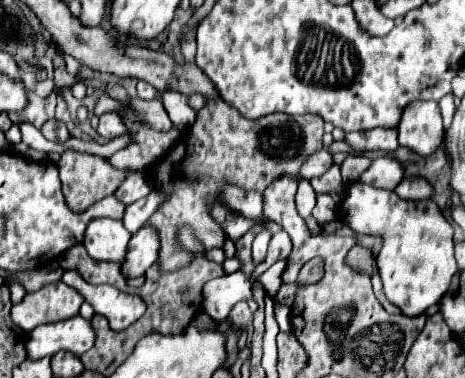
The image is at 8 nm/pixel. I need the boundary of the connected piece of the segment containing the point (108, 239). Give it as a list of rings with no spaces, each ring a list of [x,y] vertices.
[[[101,217],[101,219],[89,221],[83,245],[95,261],[121,263],[125,257],[129,239],[131,239],[131,233],[123,227],[121,221]]]

